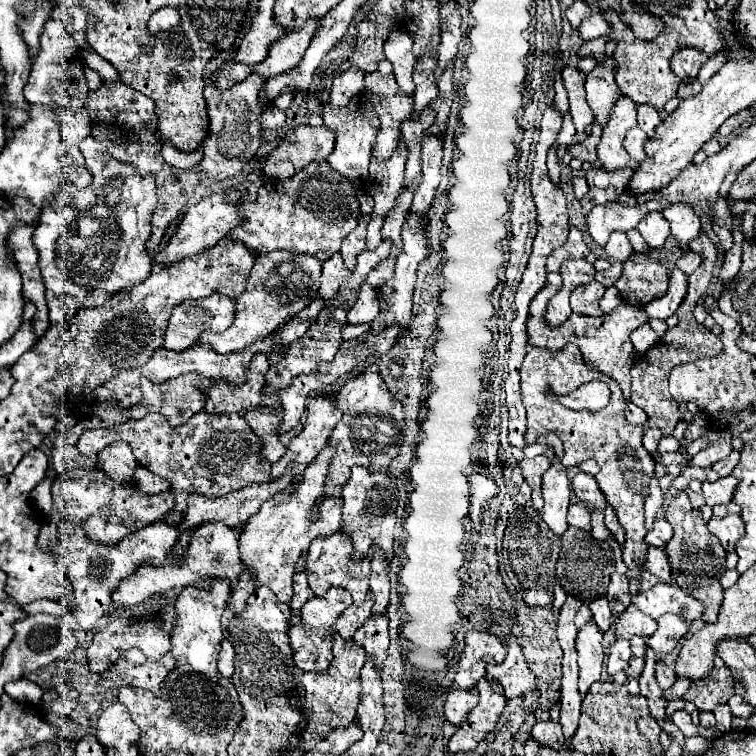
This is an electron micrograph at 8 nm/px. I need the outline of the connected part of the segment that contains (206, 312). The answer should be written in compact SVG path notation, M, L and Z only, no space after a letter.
M213 294L209 298L179 304L165 332L165 348L181 352L199 342L201 332L223 332L233 324L233 298Z

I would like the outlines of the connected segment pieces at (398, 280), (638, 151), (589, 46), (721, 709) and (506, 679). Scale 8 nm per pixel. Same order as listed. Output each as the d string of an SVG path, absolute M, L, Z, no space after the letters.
M407 212L403 232L401 232L403 250L397 254L395 274L393 274L391 280L387 280L378 290L380 312L379 316L371 322L373 332L381 332L385 328L383 320L395 320L395 322L399 322L403 326L401 334L403 336L407 334L407 326L411 322L411 306L413 306L411 298L413 298L413 286L415 286L415 280L417 280L417 266L429 256L429 240L427 240L425 228L427 228L427 216L417 216L417 212Z
M631 128L627 134L625 134L625 148L627 148L627 154L633 158L633 160L643 160L645 158L645 152L643 152L643 144L647 142L647 136L643 134L641 128Z
M597 38L597 40L593 40L593 42L585 42L577 54L579 54L579 56L597 56L599 60L603 60L603 58L605 58L603 38Z
M720 704L714 711L716 726L718 729L727 733L732 730L732 714L728 704Z
M513 636L507 638L507 644L509 644L509 654L507 654L505 662L499 664L495 670L487 670L487 676L497 680L505 688L505 698L509 700L511 698L509 692L519 692L519 696L523 696L523 694L535 690L537 680L531 674L531 670L527 668L521 648Z

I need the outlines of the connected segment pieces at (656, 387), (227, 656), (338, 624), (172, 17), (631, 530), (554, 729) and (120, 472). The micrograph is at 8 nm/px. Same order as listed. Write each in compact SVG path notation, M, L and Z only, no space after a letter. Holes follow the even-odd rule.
M701 230L697 238L693 238L689 242L689 248L697 254L703 256L703 264L689 276L689 290L687 290L687 296L685 300L681 302L679 310L677 310L677 316L679 316L679 324L675 328L669 328L667 334L659 340L659 344L655 348L651 348L647 354L643 354L631 368L631 380L633 380L633 392L631 392L631 400L643 408L649 416L647 424L649 428L659 428L663 434L671 434L675 424L679 422L681 418L681 412L679 412L679 404L669 396L669 372L679 366L679 364L685 364L685 362L693 362L697 358L713 358L721 352L723 344L717 336L711 334L709 328L705 328L703 324L697 324L695 322L695 316L693 316L693 308L697 306L697 300L705 294L709 282L711 282L711 272L713 272L713 266L715 266L715 258L717 258L717 248L715 244L705 236L705 232Z
M223 640L223 642L221 642L219 660L217 660L217 670L219 670L221 676L225 676L225 678L231 678L231 674L233 674L233 656L235 656L235 650L233 650L231 642L229 642L229 640Z
M371 600L363 606L349 606L331 626L331 632L339 632L345 640L353 638L353 632L367 620L367 616L371 614Z
M161 8L149 20L149 34L157 34L159 30L169 30L181 24L181 16L175 8Z
M567 344L559 352L531 346L521 368L521 396L523 396L523 406L527 410L525 438L529 442L537 440L537 436L545 432L555 432L565 446L563 464L571 458L593 458L601 466L601 472L595 478L607 504L615 510L619 524L625 528L623 562L627 564L629 594L635 596L639 592L641 564L649 548L649 544L645 542L647 530L643 526L643 502L649 494L649 482L653 478L653 468L655 468L653 456L645 450L641 442L645 432L643 426L635 426L625 420L625 398L619 384L613 378L605 376L603 372L589 370L575 344ZM592 380L605 380L611 388L609 404L597 412L571 410L557 400L547 400L547 390L551 390L553 396L565 396Z
M551 720L547 722L537 722L531 730L531 738L539 744L539 746L547 746L553 750L559 750L565 744L563 732L561 732L561 724L555 724Z
M113 442L113 444L109 444L107 448L103 448L99 452L97 466L105 474L109 474L113 480L127 482L127 480L133 478L135 468L139 464L137 464L137 460L135 460L129 444L125 444L125 442Z

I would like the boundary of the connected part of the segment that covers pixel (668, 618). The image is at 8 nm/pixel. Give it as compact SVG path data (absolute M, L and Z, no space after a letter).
M665 614L657 618L657 630L647 640L647 644L653 648L655 654L671 654L685 634L687 634L687 622L681 620L679 616Z

